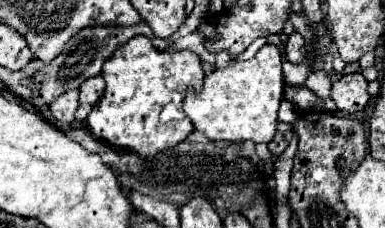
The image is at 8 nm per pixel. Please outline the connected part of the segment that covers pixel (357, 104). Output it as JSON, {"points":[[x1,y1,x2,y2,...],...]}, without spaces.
{"points":[[361,73,343,75,337,83,333,83,331,99,337,103,337,109,343,113,361,111,369,101,365,77]]}

